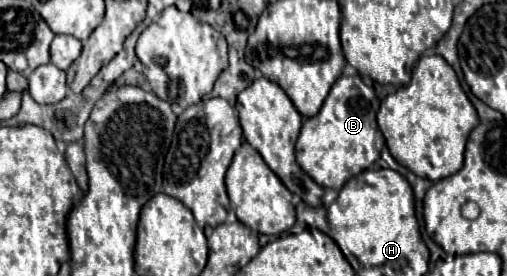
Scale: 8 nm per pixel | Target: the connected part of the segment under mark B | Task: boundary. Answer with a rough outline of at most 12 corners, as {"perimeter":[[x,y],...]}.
{"perimeter":[[340,76],[296,162],[340,190],[380,158],[370,94]]}

